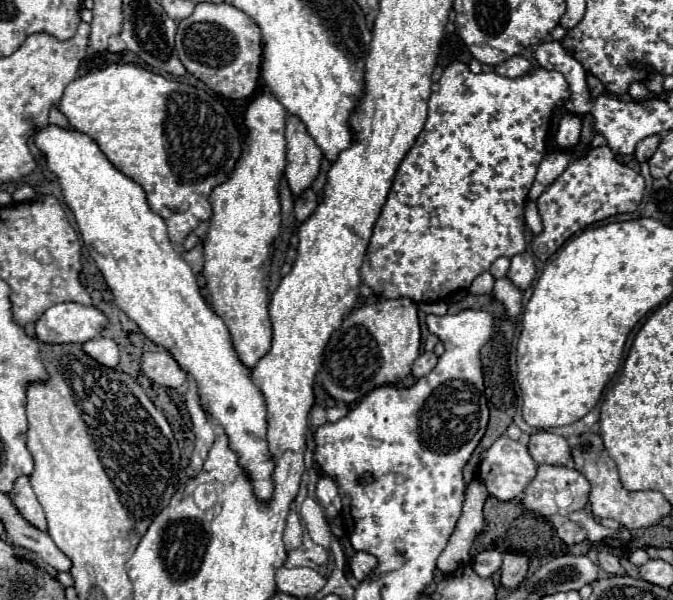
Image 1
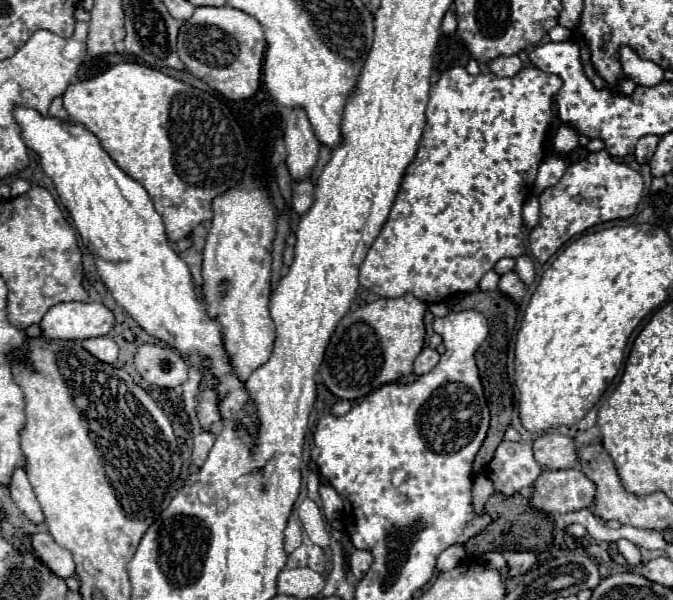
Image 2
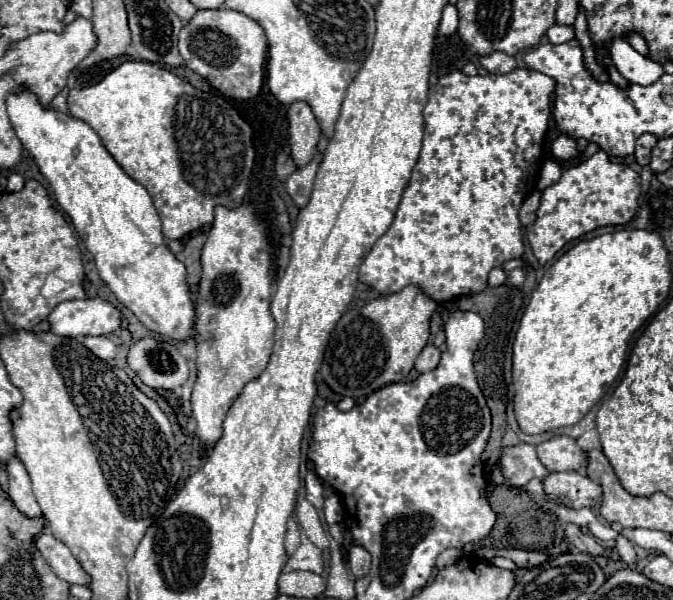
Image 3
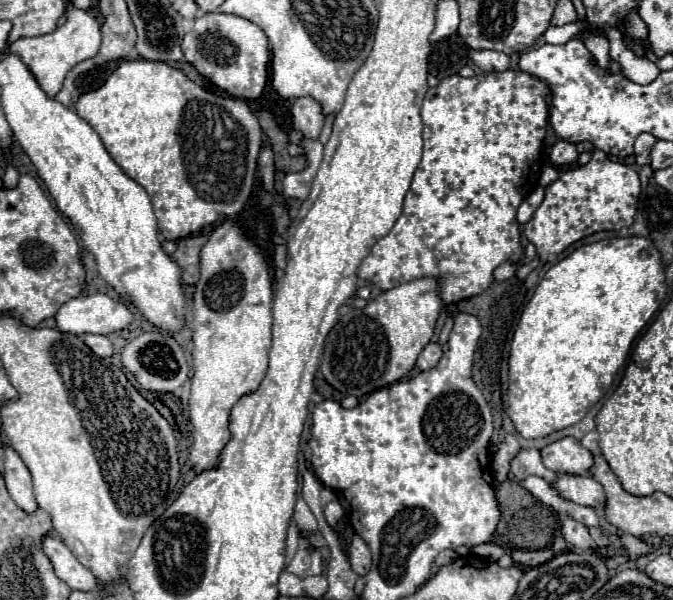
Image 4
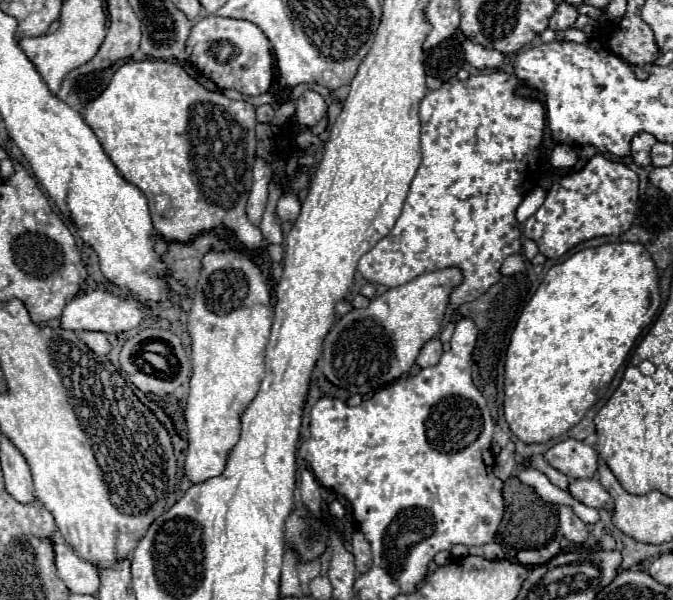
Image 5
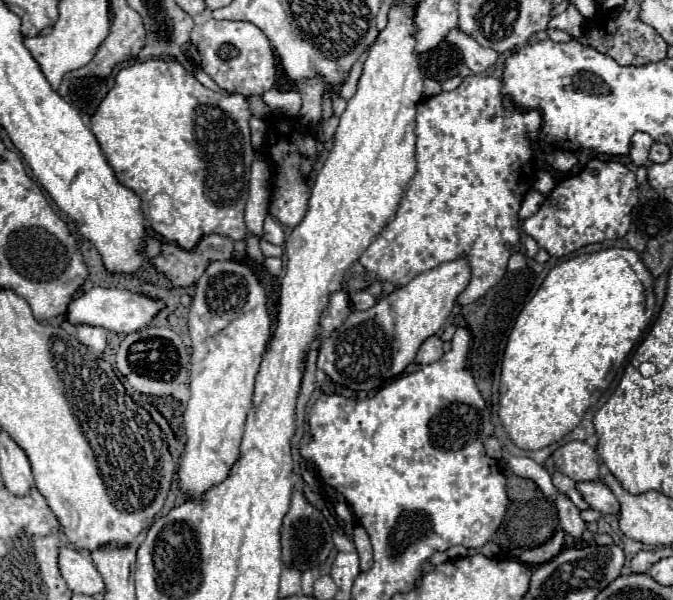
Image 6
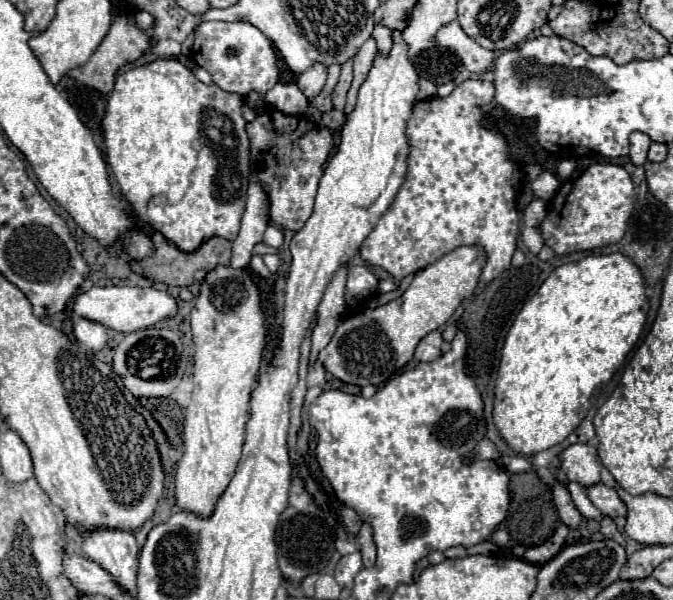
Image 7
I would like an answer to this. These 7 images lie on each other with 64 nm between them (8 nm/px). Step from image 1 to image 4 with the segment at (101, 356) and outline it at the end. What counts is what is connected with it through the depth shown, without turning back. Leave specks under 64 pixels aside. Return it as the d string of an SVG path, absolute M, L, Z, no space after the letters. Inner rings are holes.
M82 334L82 342L96 354L96 356L112 356L112 342L108 336L98 336L98 334Z

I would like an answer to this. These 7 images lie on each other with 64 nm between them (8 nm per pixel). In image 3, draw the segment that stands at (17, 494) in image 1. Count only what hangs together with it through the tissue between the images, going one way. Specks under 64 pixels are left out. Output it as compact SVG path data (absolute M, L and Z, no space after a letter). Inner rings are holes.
M10 458L8 460L8 466L6 466L6 472L8 472L8 496L12 498L14 506L34 518L34 516L40 516L40 506L32 494L32 482L30 482L30 476L24 468L24 464L20 462L20 458Z

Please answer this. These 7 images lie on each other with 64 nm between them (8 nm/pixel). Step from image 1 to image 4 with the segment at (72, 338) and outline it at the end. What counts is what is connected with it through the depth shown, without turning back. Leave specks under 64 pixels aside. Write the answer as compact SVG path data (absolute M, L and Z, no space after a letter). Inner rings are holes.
M108 294L78 296L66 302L56 314L56 328L72 334L112 334L134 322L126 304L112 300Z

